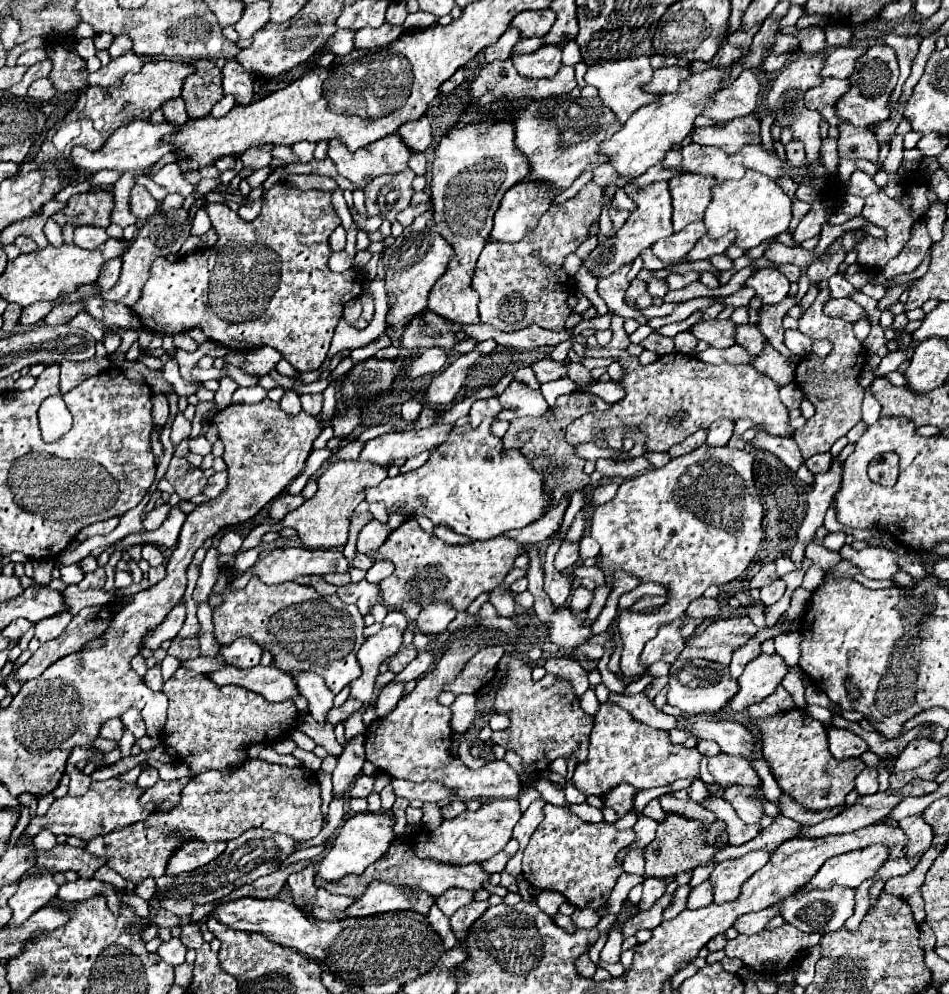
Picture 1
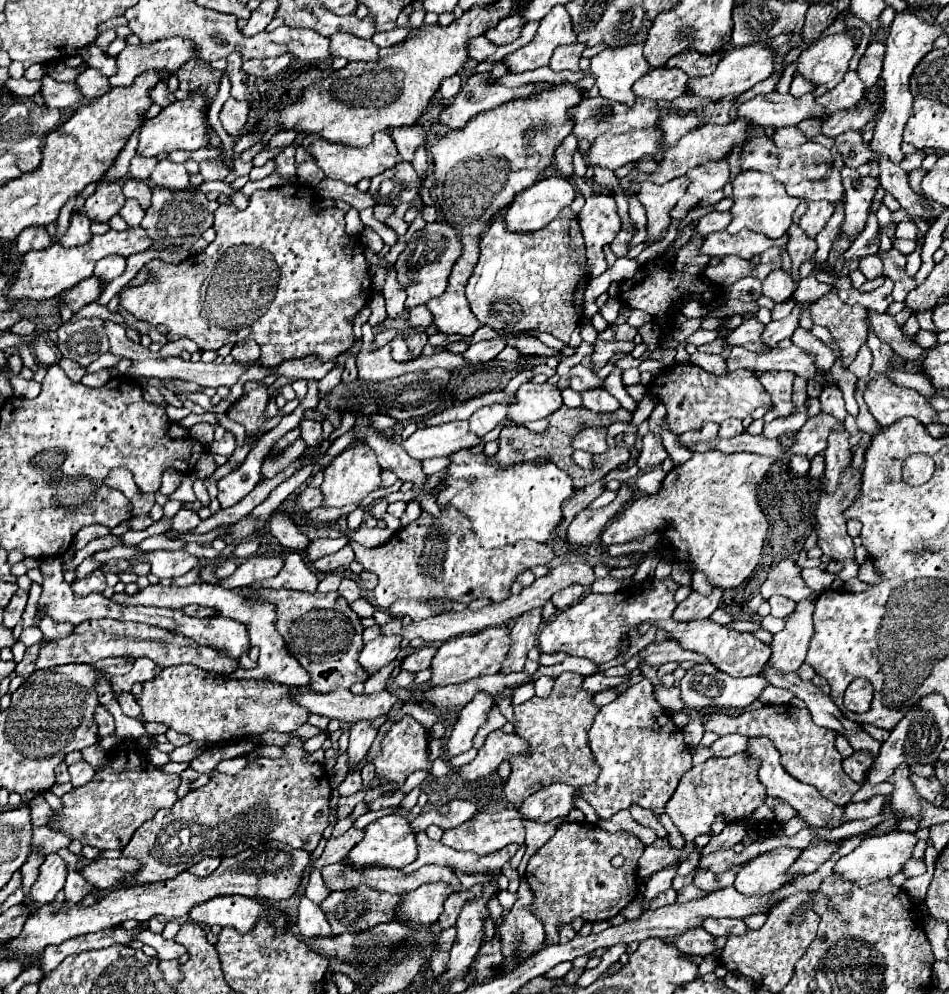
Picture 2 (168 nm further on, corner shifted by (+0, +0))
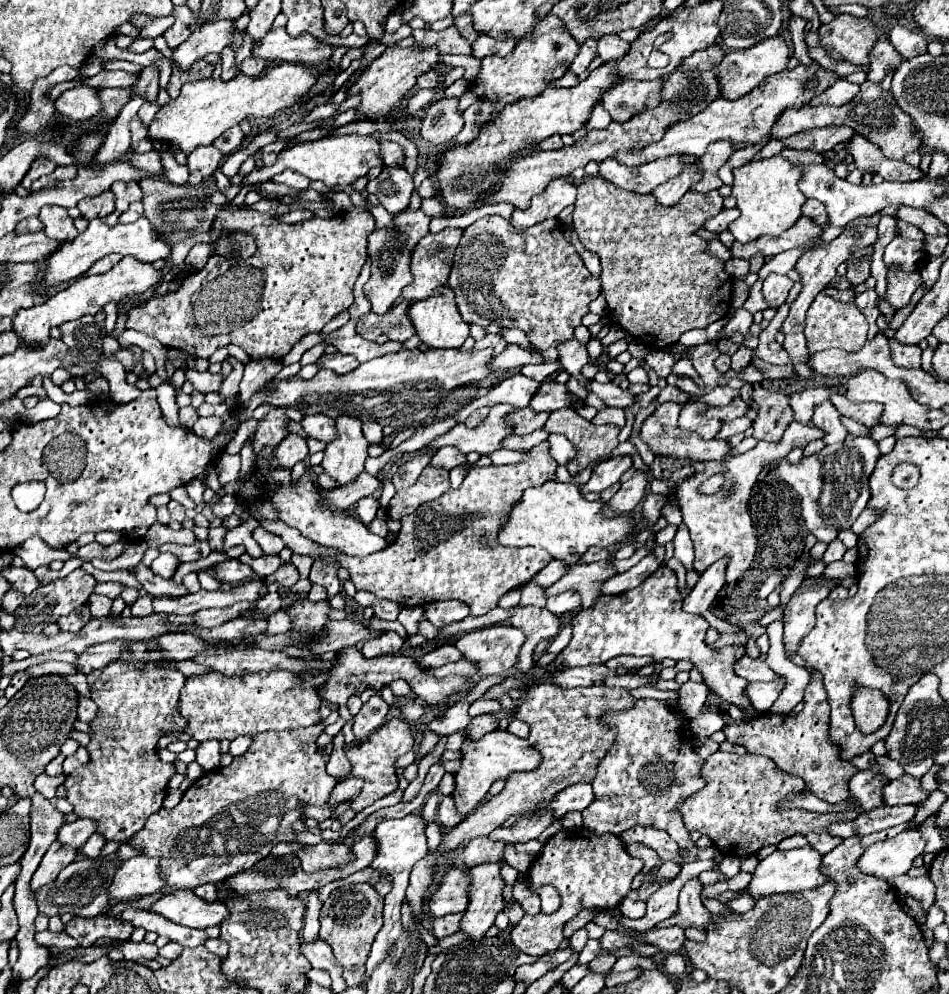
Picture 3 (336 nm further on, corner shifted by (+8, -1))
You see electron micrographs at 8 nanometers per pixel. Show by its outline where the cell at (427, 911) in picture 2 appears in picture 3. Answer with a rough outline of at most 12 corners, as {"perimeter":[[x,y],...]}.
{"perimeter":[[447,869],[431,893],[435,919],[467,907],[467,871]]}

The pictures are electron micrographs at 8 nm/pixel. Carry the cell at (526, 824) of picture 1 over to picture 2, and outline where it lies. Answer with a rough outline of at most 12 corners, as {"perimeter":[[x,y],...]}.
{"perimeter":[[563,782],[525,798],[519,812],[533,822],[569,816],[577,790]]}

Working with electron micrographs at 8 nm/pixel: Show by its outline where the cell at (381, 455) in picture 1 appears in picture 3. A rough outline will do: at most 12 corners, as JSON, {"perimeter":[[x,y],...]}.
{"perimeter":[[493,405],[477,427],[457,423],[425,449],[445,445],[467,455],[499,449],[511,433],[503,417],[511,405]]}

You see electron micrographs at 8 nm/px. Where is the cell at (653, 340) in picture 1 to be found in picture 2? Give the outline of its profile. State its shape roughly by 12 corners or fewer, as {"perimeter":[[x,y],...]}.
{"perimeter":[[605,342],[593,344],[591,364],[601,370],[613,354],[631,352],[633,342]]}

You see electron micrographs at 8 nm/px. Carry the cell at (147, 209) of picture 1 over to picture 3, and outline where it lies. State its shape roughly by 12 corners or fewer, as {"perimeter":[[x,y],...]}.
{"perimeter":[[137,181],[111,185],[117,211],[127,211],[133,201],[143,199]]}

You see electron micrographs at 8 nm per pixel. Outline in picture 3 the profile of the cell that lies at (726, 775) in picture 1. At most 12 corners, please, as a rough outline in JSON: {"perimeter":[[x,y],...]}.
{"perimeter":[[717,751],[677,811],[723,855],[801,833],[821,855],[857,811],[781,811],[807,789],[769,757]]}

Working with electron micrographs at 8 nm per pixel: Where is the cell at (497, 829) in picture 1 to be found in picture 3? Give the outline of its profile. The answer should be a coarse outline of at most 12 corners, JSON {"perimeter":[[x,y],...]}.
{"perimeter":[[551,815],[519,819],[497,827],[491,841],[527,843],[551,825]]}

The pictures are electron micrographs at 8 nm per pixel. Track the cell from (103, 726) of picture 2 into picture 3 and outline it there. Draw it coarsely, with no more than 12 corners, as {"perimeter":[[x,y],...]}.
{"perimeter":[[81,697],[77,719],[91,723],[97,715],[93,699]]}

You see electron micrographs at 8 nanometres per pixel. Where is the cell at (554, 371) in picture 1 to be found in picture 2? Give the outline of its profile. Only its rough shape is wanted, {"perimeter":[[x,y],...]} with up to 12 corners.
{"perimeter":[[579,364],[571,370],[571,388],[581,394],[603,388],[591,368]]}

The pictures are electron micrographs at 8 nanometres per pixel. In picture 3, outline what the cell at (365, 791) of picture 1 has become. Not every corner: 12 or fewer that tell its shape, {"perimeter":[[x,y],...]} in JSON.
{"perimeter":[[333,747],[327,773],[343,773],[337,779],[349,777],[351,763],[345,749]]}

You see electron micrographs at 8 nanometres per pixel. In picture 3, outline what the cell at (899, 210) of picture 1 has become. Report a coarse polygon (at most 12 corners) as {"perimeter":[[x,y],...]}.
{"perimeter":[[889,265],[885,299],[901,309],[921,285],[919,271]]}

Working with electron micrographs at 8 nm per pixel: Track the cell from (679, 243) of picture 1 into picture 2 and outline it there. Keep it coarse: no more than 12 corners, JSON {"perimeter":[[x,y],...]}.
{"perimeter":[[711,212],[697,224],[697,234],[725,230],[731,212]]}

